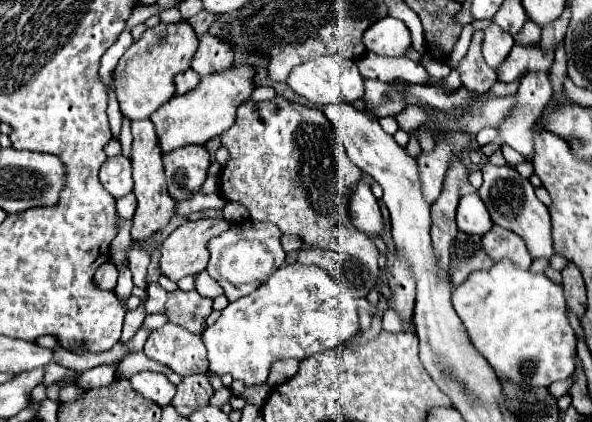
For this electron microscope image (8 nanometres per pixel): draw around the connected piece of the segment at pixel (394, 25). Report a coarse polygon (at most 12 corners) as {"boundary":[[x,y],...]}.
{"boundary":[[385,17],[365,31],[365,47],[397,57],[411,47],[403,21]]}

